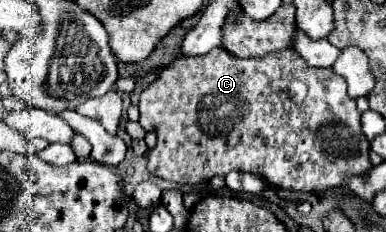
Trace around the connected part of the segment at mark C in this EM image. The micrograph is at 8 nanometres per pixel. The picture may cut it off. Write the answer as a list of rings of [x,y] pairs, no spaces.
[[[222,48],[210,50],[204,56],[176,58],[170,66],[162,68],[162,72],[158,74],[158,78],[152,84],[148,84],[142,90],[138,106],[140,106],[140,124],[146,130],[154,130],[158,136],[156,146],[148,154],[148,172],[152,172],[154,176],[160,176],[164,180],[170,180],[170,182],[190,184],[190,186],[204,184],[206,180],[210,180],[216,174],[226,176],[232,170],[240,170],[240,172],[250,172],[250,174],[260,174],[266,180],[270,180],[282,188],[312,192],[312,190],[320,190],[320,188],[338,188],[344,184],[346,176],[362,174],[370,168],[368,140],[364,138],[364,134],[360,130],[360,112],[356,110],[356,102],[352,98],[348,98],[348,94],[346,94],[346,82],[338,74],[334,74],[330,68],[308,66],[308,62],[304,58],[300,58],[300,54],[296,54],[292,48],[270,52],[262,58],[236,58],[232,52],[226,52]]]

